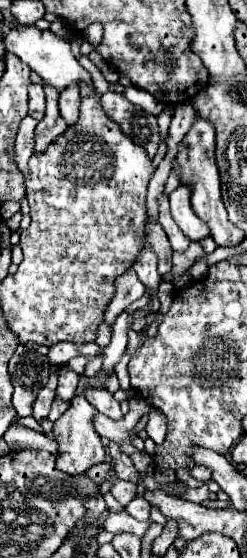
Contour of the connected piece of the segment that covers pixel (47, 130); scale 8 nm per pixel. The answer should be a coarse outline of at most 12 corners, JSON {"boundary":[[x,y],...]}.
{"boundary":[[48,84],[46,116],[36,126],[36,152],[68,128],[58,110],[58,92]]}

